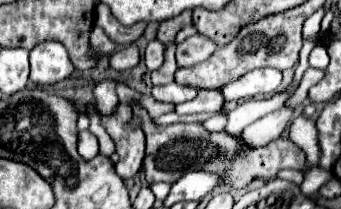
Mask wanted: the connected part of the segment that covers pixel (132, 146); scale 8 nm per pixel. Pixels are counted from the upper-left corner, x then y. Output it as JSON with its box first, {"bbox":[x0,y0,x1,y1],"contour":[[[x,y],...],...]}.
{"bbox":[100,104,146,180],"contour":[[[118,104],[114,114],[100,116],[102,126],[112,136],[116,144],[116,154],[120,156],[120,162],[116,164],[116,174],[124,180],[134,178],[134,174],[140,170],[144,160],[144,146],[146,136],[142,128],[132,128],[132,110],[128,104]]]}

